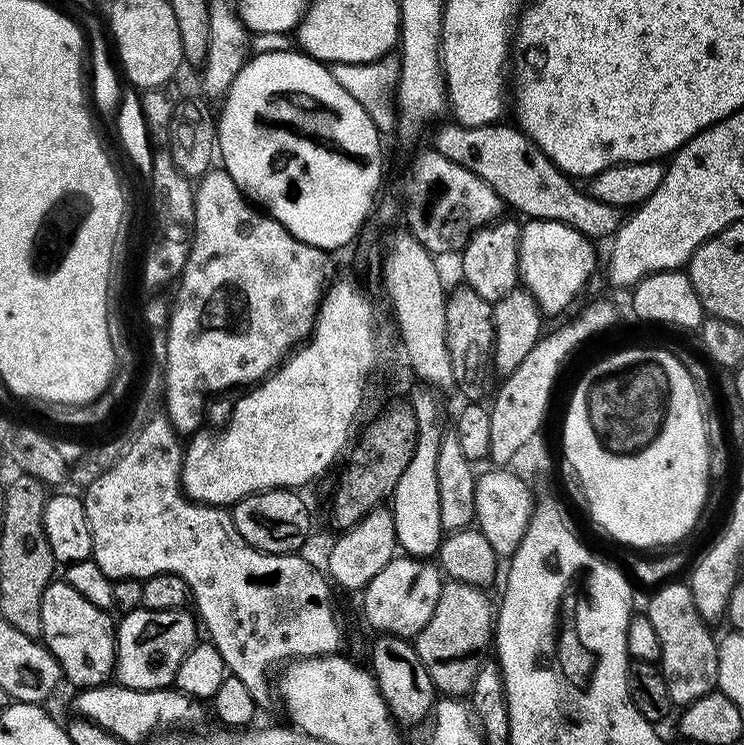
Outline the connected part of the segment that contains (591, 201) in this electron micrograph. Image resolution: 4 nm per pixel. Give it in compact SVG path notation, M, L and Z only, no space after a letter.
M455 122L441 123L431 147L442 154L442 158L450 158L450 162L466 166L470 174L478 174L478 178L482 178L482 182L486 182L486 186L490 186L490 190L494 190L494 194L498 194L498 198L502 198L509 209L517 208L521 217L557 220L593 242L607 241L615 236L616 231L624 225L625 209L610 206L587 191L579 192L572 185L575 183L560 171L557 164L525 132L511 123L504 123L473 128Z

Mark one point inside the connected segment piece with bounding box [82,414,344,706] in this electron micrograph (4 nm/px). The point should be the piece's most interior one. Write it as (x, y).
(261, 608)

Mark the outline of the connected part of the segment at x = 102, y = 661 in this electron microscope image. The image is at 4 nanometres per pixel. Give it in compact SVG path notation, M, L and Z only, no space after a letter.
M63 578L53 579L42 594L42 626L40 636L44 647L54 654L58 666L62 670L64 680L73 684L73 689L83 690L107 684L113 679L116 670L116 624L103 608L94 606L94 602L86 602L74 586L70 586Z

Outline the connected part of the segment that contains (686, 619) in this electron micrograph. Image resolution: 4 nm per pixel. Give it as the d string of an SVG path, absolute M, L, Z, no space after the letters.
M668 582L657 587L648 600L646 614L658 634L660 659L658 667L664 676L666 690L673 705L687 706L710 694L717 687L718 678L718 640L712 637L709 621L698 614L694 606L694 594L687 583Z

